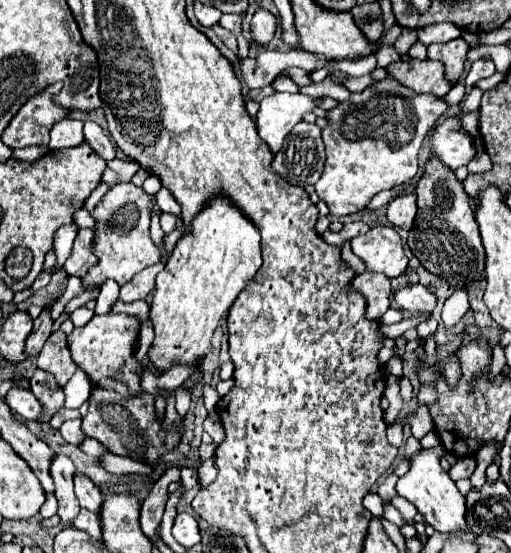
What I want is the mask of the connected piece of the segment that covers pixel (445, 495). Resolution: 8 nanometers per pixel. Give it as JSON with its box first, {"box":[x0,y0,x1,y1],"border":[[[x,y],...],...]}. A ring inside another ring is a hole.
{"box":[395,447,467,535],"border":[[[433,447],[433,449],[423,449],[415,457],[411,457],[409,459],[411,469],[405,477],[401,477],[397,481],[395,489],[401,497],[405,497],[407,501],[411,501],[417,507],[417,511],[423,515],[423,521],[427,525],[431,525],[439,533],[455,535],[459,531],[467,531],[467,523],[465,523],[467,507],[465,507],[465,497],[459,493],[455,483],[449,479],[447,471],[443,471],[439,465],[439,459],[443,455],[445,453],[441,447]]]}

